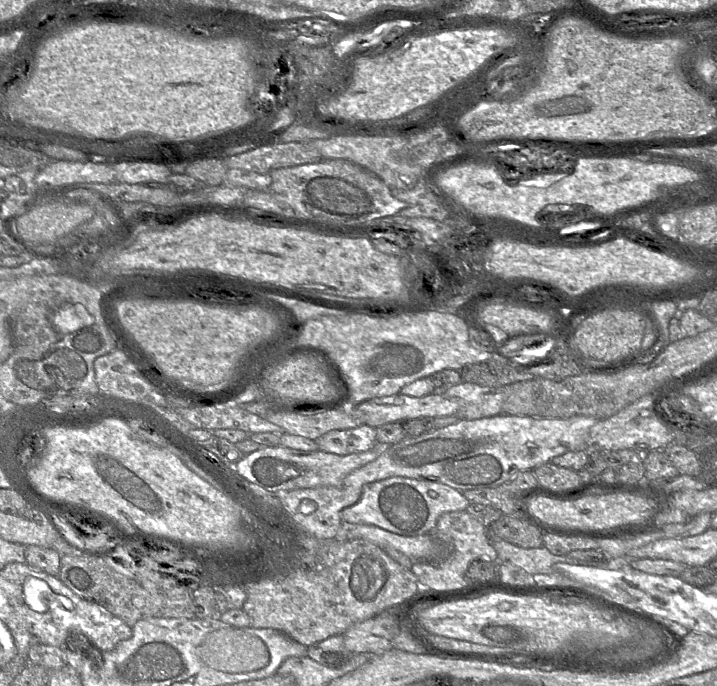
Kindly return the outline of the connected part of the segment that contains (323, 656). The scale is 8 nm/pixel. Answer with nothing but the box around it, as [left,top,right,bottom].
[307,635,352,668]

